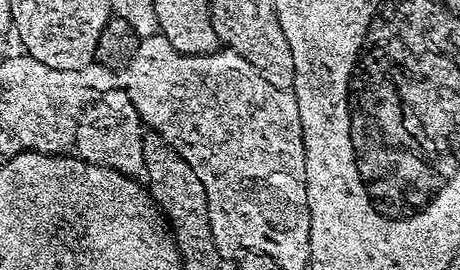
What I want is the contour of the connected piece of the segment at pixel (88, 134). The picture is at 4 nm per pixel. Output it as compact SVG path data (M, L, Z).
M124 91L107 92L95 103L82 110L75 134L74 154L98 167L108 167L121 175L139 177L143 175L145 153L143 136L145 124L139 118L133 101Z

